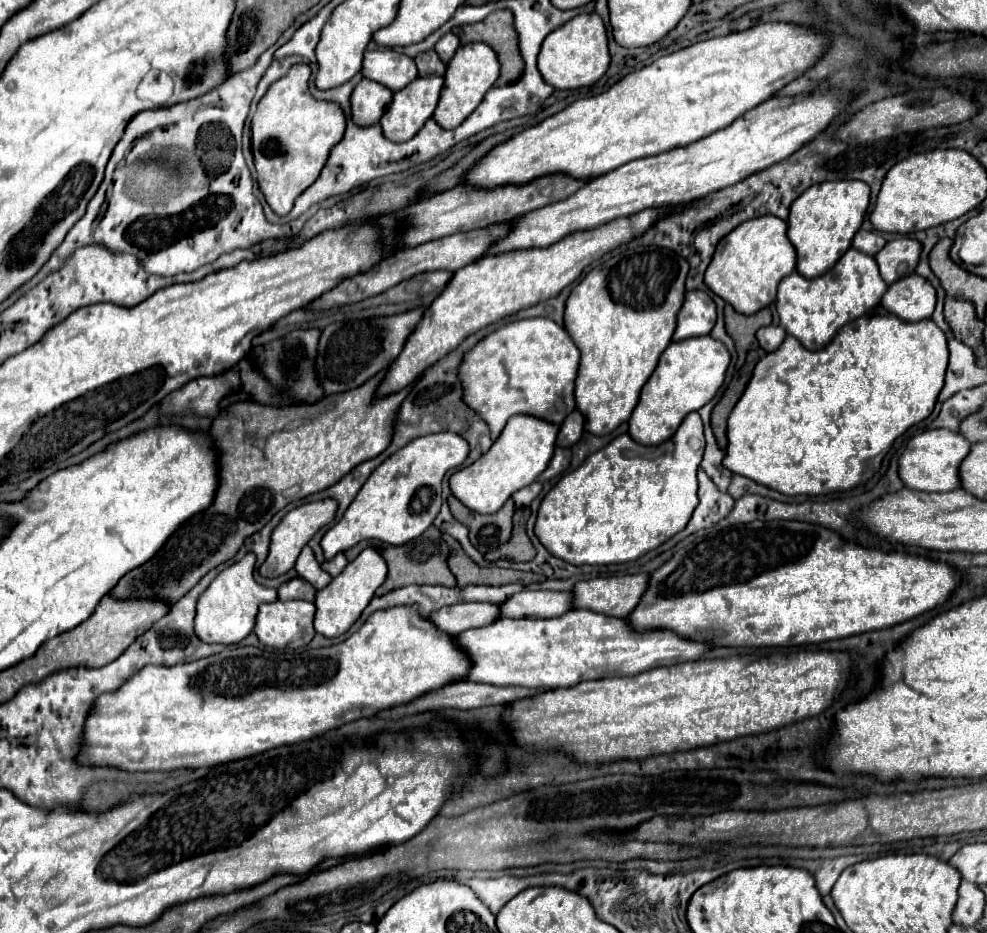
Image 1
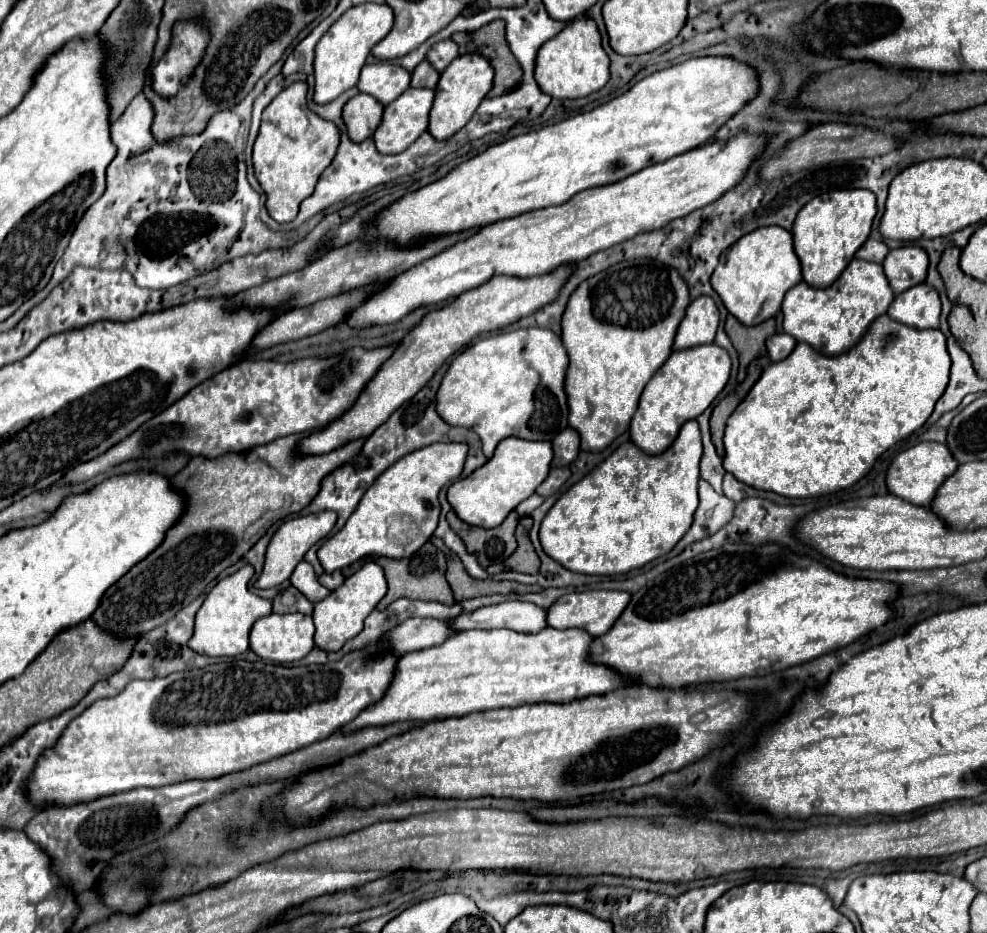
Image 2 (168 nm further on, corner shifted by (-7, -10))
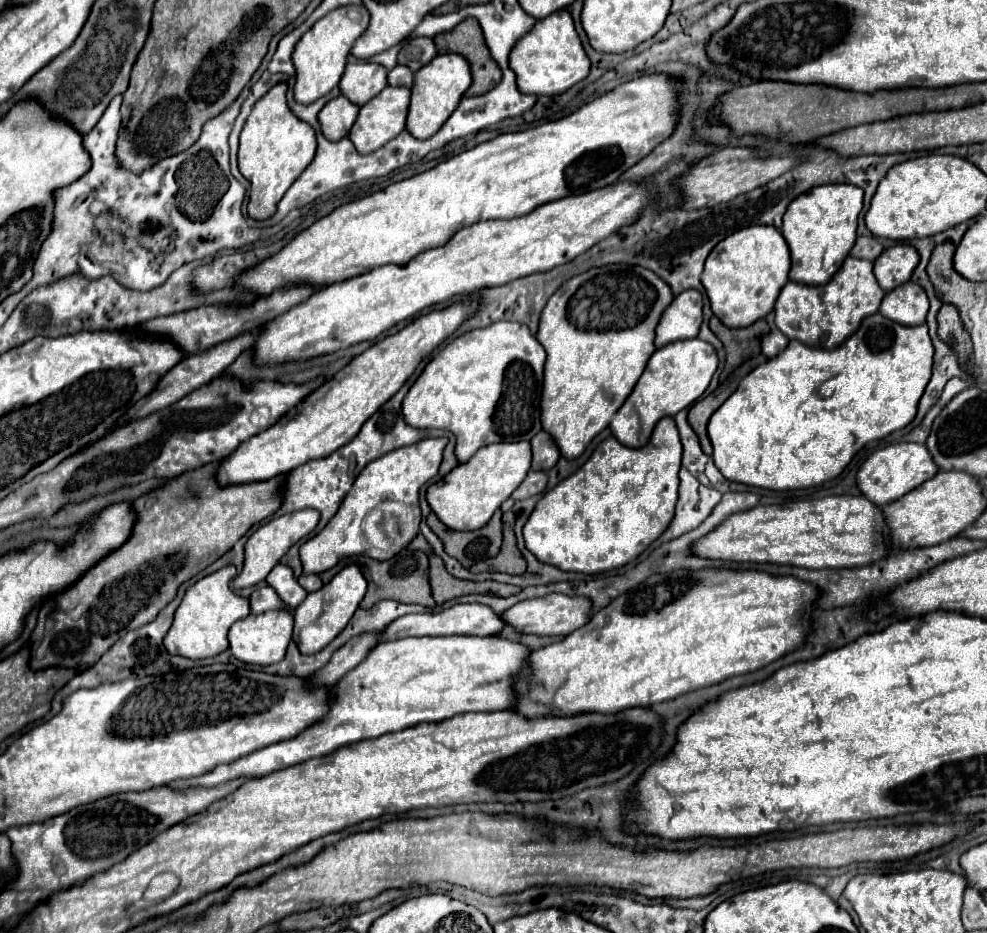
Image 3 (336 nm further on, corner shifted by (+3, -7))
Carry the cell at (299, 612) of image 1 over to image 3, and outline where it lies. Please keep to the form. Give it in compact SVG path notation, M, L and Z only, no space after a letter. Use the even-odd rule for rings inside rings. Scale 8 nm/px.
M283 610L275 612L263 612L263 614L249 614L243 620L237 620L229 630L229 650L231 654L245 662L245 664L257 664L257 666L269 666L285 658L287 644L291 642L293 634L293 616Z

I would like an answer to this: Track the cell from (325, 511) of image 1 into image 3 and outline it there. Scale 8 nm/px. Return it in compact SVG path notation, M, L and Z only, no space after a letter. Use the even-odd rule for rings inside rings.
M301 510L301 512L291 512L287 516L279 516L279 518L273 518L269 520L267 524L259 526L247 540L245 544L245 562L243 562L243 570L241 574L235 576L233 580L233 588L239 590L239 588L247 588L247 586L255 586L257 582L261 582L269 572L271 568L279 562L279 558L295 544L299 542L301 538L305 538L319 522L319 514L315 510Z

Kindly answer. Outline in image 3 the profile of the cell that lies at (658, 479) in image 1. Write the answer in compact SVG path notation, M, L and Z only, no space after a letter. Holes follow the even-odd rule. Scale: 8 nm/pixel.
M661 418L657 422L657 426L653 428L653 434L651 434L651 440L647 446L643 448L629 448L629 446L623 446L621 442L617 442L615 438L607 438L603 440L593 456L575 472L571 474L569 478L565 478L563 482L559 482L553 490L545 492L543 498L537 502L535 510L531 512L529 520L525 522L523 526L523 538L525 538L525 546L529 552L535 554L537 560L541 562L549 562L551 566L557 566L561 570L571 570L571 572L583 572L583 574L599 574L599 572L607 572L607 570L613 570L613 568L619 568L631 560L635 560L653 540L657 540L665 528L669 526L669 522L673 520L673 510L675 510L675 502L677 502L677 488L679 488L679 466L681 466L681 440L679 440L679 434L677 434L677 426L673 426L673 420L671 418Z

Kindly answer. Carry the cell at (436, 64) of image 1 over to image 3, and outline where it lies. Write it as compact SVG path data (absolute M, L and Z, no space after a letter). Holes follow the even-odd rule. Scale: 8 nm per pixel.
M395 66L389 74L387 74L387 82L389 86L405 86L411 88L413 86L413 72L405 66Z

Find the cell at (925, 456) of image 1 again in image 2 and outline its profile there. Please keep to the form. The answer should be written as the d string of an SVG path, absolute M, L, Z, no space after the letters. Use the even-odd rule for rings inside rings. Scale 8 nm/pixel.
M925 441L895 457L895 461L891 463L891 467L887 471L887 487L893 495L897 495L909 503L927 505L935 499L937 489L945 483L947 477L951 477L957 471L957 467L959 467L959 463L945 443Z

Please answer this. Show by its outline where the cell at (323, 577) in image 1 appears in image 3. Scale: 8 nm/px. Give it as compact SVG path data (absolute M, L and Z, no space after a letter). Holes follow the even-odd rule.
M277 564L265 578L265 582L277 592L277 596L281 598L283 604L287 604L289 608L295 608L303 602L303 598L307 596L307 592L297 584L297 580L293 578L293 572L289 566Z

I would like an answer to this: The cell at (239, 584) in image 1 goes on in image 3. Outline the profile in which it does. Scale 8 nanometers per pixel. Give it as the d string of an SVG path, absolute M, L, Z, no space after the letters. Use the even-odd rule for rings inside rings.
M225 566L197 580L191 588L187 588L179 608L175 610L173 624L167 636L163 638L163 644L169 650L169 654L179 654L183 658L199 660L199 658L217 656L229 648L229 640L227 640L229 626L249 614L249 604L247 604L249 600L237 596L229 586L235 574L237 574L235 566Z

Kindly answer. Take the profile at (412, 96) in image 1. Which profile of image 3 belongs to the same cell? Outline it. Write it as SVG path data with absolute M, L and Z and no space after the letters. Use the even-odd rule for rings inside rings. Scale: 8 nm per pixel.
M387 86L387 88L381 90L371 102L367 102L365 106L359 108L357 122L353 124L353 128L351 128L351 132L349 132L349 140L353 142L353 146L355 146L355 150L357 150L359 154L375 152L377 148L385 146L389 140L393 140L393 136L397 136L399 132L405 130L409 96L411 96L411 90Z

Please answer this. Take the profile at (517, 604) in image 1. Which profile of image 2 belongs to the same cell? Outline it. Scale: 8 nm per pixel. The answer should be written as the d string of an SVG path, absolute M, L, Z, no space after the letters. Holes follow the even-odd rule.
M505 601L465 613L459 619L451 619L451 623L461 631L505 627L521 633L539 633L539 629L547 627L547 609L527 601Z

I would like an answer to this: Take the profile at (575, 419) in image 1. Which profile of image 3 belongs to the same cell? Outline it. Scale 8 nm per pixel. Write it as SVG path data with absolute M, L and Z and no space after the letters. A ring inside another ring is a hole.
M547 432L535 434L535 438L531 440L531 450L533 450L533 462L531 462L531 470L551 470L557 460L559 460L559 450L553 442L553 438Z

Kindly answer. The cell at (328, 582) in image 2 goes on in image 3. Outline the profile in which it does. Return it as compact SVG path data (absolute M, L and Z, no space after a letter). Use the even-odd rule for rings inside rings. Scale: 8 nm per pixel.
M317 574L315 576L299 576L297 582L301 582L301 586L305 586L307 592L315 592L315 590L319 590L323 586L323 582L319 580Z

